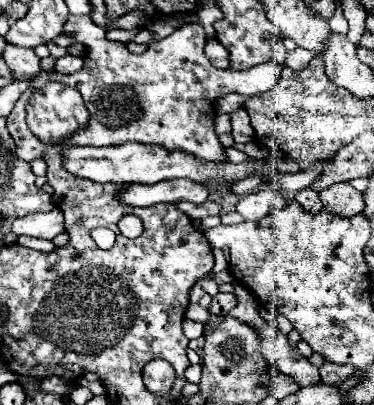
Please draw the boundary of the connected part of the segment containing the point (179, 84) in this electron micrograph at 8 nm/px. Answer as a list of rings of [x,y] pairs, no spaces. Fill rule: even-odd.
[[[68,16],[68,22],[64,24],[66,34],[72,34],[80,44],[86,46],[84,54],[84,68],[76,74],[64,76],[60,72],[40,72],[32,78],[32,84],[42,88],[48,82],[62,82],[70,88],[76,88],[82,94],[82,100],[90,112],[88,128],[80,128],[80,132],[74,132],[72,136],[66,136],[60,146],[74,148],[74,146],[114,146],[128,142],[142,142],[142,144],[160,144],[168,148],[170,152],[180,150],[188,152],[200,160],[206,162],[228,162],[226,148],[222,146],[220,138],[214,132],[214,116],[216,116],[216,100],[218,96],[224,96],[228,92],[244,94],[244,96],[256,96],[262,92],[268,92],[280,82],[282,68],[276,62],[266,62],[260,66],[254,66],[244,72],[234,70],[218,70],[210,64],[210,60],[204,54],[206,44],[206,32],[200,24],[184,24],[176,28],[170,36],[150,44],[150,48],[144,54],[132,54],[126,50],[122,42],[114,42],[106,38],[106,30],[96,26],[90,16]]]

